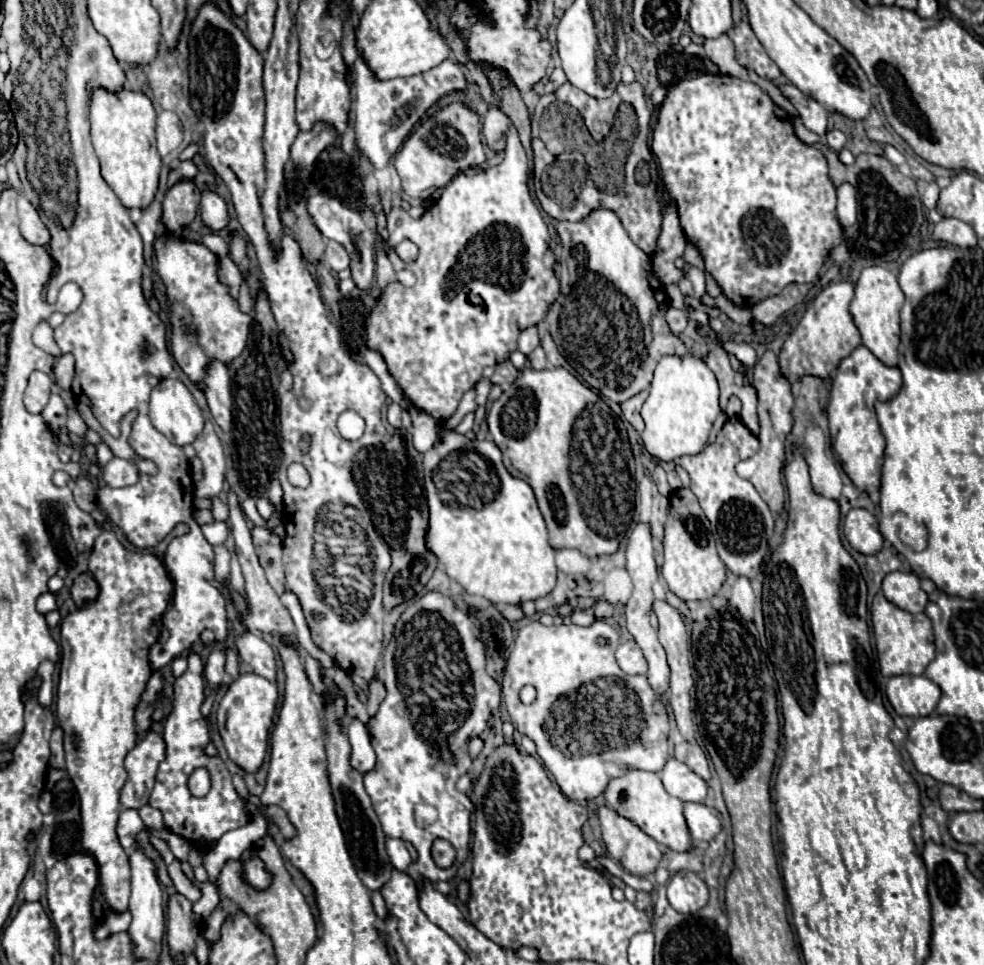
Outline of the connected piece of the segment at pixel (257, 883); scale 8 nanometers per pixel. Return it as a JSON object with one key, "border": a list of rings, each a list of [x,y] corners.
{"border":[[[251,849],[243,853],[241,861],[245,861],[245,883],[257,887],[257,889],[265,889],[271,883],[271,875],[265,871],[265,865],[251,857]]]}

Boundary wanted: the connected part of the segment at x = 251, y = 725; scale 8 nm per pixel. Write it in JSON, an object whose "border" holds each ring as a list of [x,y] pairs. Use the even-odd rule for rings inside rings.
{"border":[[[245,673],[229,685],[225,697],[219,703],[217,727],[223,737],[225,749],[229,753],[229,759],[247,773],[257,773],[265,759],[269,747],[269,731],[277,711],[277,697],[277,687],[271,681],[255,673]]]}

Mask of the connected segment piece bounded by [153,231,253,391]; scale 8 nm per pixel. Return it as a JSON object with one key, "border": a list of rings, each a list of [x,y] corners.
{"border":[[[171,231],[161,235],[155,245],[157,273],[165,285],[167,319],[171,323],[171,353],[177,365],[201,391],[211,361],[231,363],[245,349],[253,317],[243,313],[239,305],[225,305],[227,289],[219,281],[219,257],[203,243],[175,237]]]}

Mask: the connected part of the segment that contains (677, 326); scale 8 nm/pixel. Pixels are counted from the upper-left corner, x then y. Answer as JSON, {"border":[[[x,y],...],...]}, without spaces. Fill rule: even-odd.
{"border":[[[669,309],[667,311],[667,323],[669,323],[669,327],[671,327],[671,331],[675,333],[675,335],[679,335],[679,333],[683,333],[683,329],[687,327],[687,315],[685,315],[685,311],[681,311],[681,309]]]}

